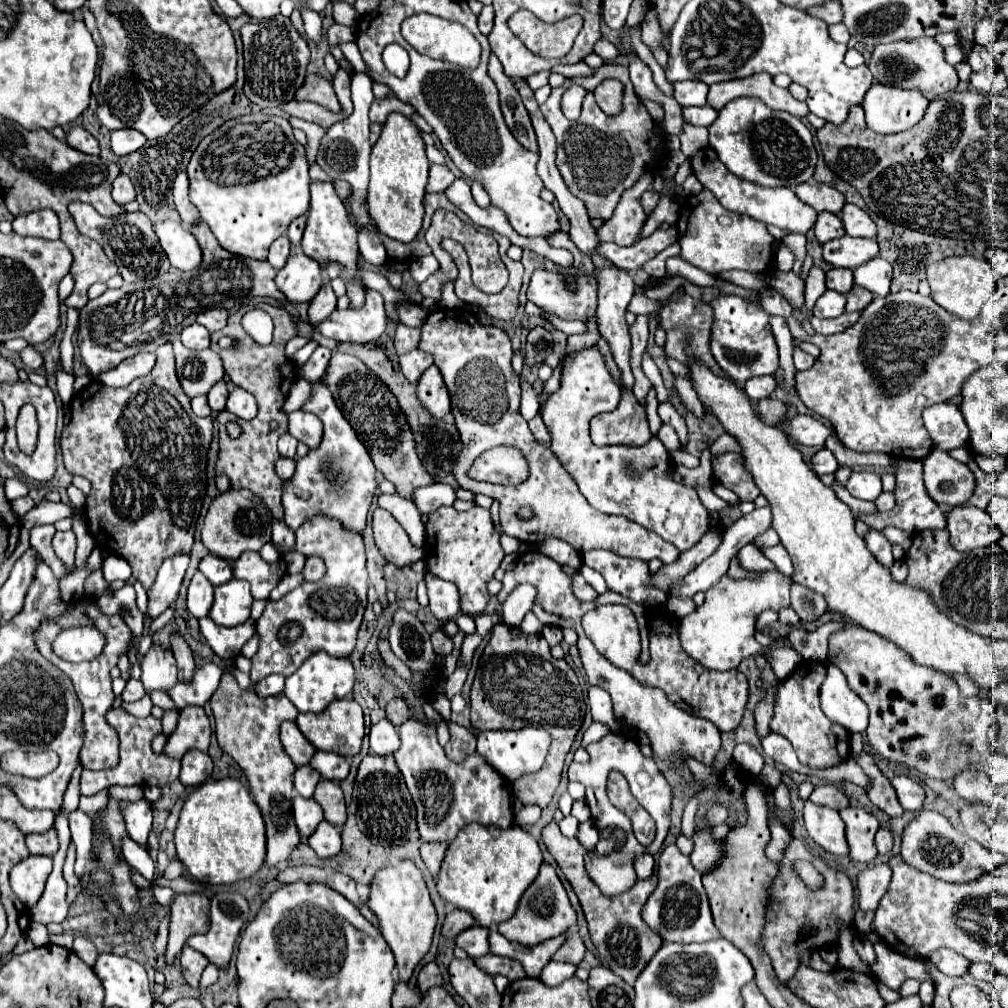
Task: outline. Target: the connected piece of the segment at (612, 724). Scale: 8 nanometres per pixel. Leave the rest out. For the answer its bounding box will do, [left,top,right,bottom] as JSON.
[588,687,622,733]

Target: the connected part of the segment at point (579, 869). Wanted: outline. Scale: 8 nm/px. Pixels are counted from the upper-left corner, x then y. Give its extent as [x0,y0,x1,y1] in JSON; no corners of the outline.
[542,823,662,985]

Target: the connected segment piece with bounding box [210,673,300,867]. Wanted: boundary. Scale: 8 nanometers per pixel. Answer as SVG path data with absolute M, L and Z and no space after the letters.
M230 673L222 675L218 689L210 699L210 709L216 721L218 745L244 771L250 783L250 793L264 815L266 839L268 839L266 865L272 867L284 863L290 859L290 849L296 843L300 843L300 835L292 817L292 799L296 795L292 785L292 775L296 765L286 755L278 733L284 721L296 719L298 709L284 695L260 699L260 695L256 693L256 685L250 685L250 689L242 689Z

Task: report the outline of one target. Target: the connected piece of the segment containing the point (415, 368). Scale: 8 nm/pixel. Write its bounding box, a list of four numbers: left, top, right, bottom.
[400,351,434,383]

